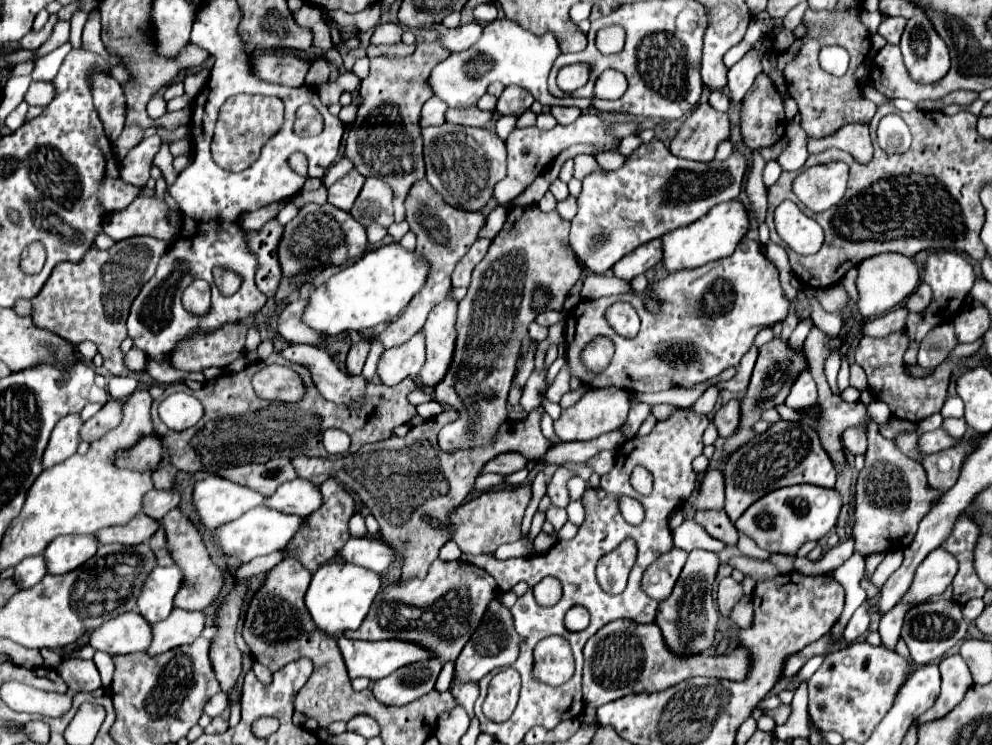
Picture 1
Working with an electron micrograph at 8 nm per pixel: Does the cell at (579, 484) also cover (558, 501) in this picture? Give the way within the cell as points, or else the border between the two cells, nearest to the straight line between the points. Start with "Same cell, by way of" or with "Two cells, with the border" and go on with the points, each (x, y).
Two cells, with the border (572, 501), (572, 497), (567, 483), (571, 477), (576, 476)

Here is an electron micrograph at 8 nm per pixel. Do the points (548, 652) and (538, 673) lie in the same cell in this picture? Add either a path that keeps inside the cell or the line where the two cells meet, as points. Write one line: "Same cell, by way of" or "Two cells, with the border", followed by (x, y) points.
Same cell, by way of (547, 663)

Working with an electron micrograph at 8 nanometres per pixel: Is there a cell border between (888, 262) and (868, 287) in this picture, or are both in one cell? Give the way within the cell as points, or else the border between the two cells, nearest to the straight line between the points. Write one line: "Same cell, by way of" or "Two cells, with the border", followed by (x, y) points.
Same cell, by way of (880, 273)

